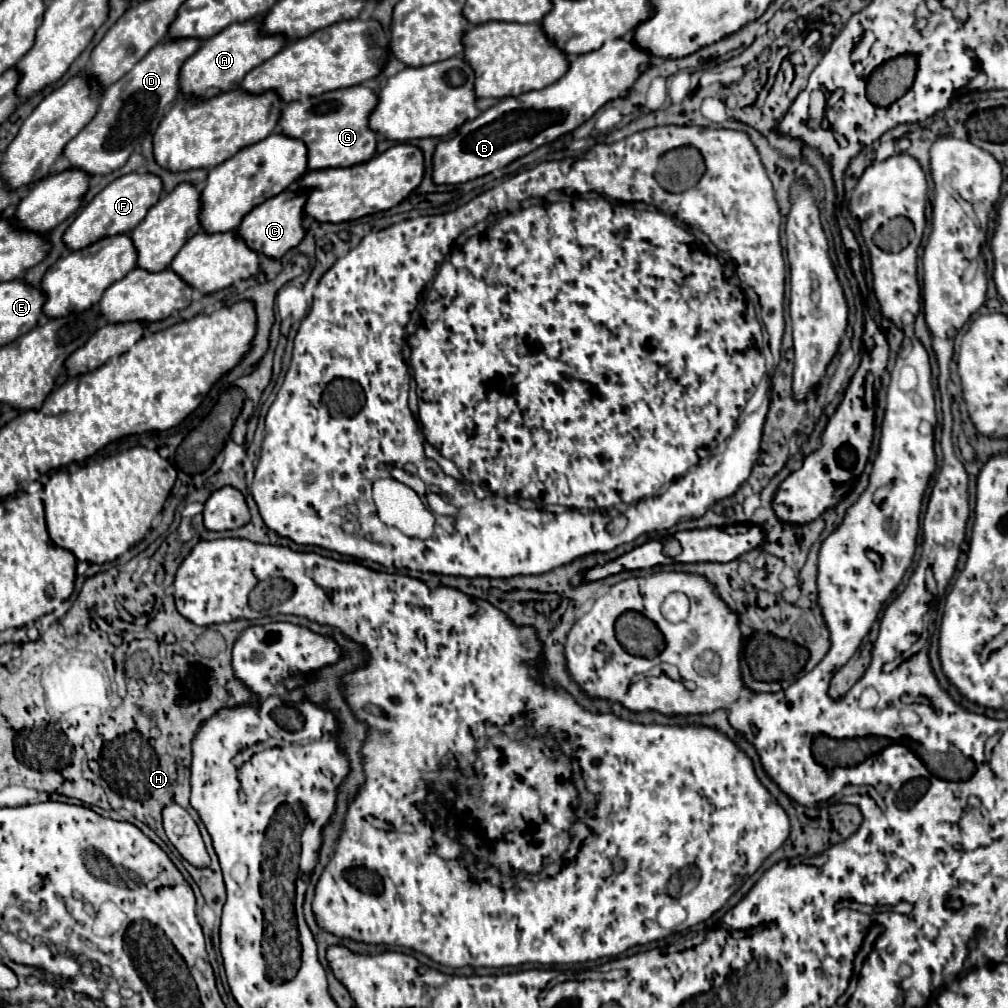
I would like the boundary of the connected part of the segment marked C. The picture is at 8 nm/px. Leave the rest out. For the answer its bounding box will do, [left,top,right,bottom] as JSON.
[236,191,306,259]

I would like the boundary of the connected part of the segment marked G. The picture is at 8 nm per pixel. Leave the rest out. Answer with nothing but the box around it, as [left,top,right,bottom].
[280,85,376,169]

